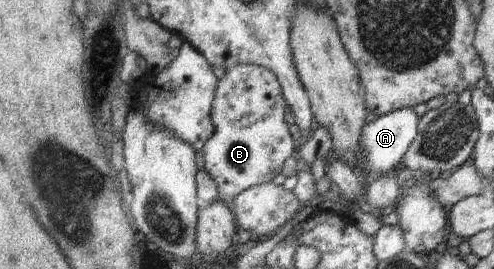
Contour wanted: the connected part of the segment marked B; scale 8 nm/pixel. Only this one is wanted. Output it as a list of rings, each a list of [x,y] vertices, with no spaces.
[[[237,65],[226,71],[225,76],[219,81],[212,114],[216,129],[204,146],[203,157],[205,170],[218,185],[220,199],[227,204],[232,206],[239,194],[254,186],[271,183],[275,176],[281,174],[287,160],[295,154],[296,146],[293,144],[293,136],[285,118],[288,106],[282,84],[277,75],[267,67]]]

